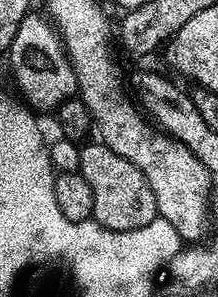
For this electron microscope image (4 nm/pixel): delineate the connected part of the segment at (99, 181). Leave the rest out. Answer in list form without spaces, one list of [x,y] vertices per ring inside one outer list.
[[[88,141],[80,147],[79,159],[80,175],[86,177],[86,181],[90,181],[90,189],[94,189],[92,219],[101,227],[111,231],[129,231],[142,229],[157,219],[154,193],[144,174],[134,165],[130,165],[126,157],[114,153],[114,149],[104,143]]]

